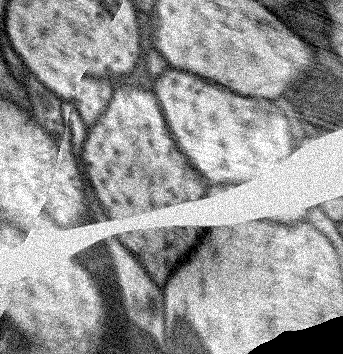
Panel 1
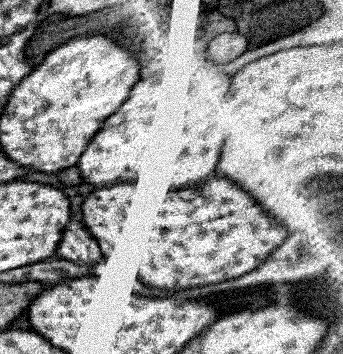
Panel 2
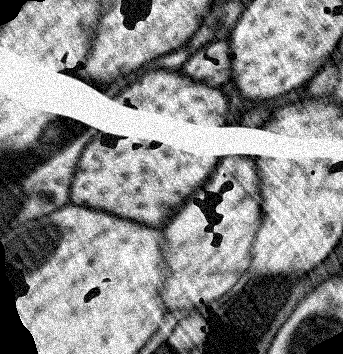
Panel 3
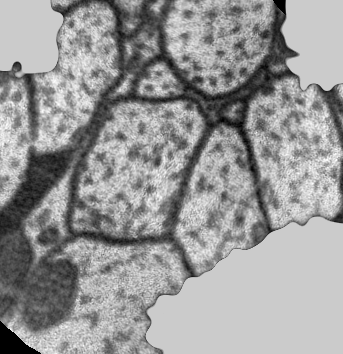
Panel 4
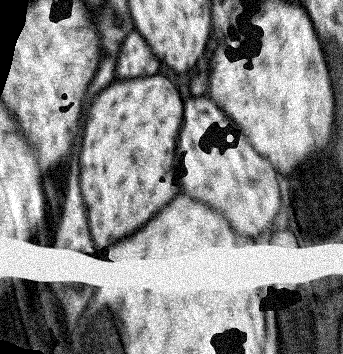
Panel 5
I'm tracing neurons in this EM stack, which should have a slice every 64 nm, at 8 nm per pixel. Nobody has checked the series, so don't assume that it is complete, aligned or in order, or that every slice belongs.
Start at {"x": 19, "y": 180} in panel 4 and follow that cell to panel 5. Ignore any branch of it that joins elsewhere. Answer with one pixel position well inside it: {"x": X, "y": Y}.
{"x": 0, "y": 184}

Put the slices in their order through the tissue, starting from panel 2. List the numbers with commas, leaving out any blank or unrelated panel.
2, 3, 5, 1, 4

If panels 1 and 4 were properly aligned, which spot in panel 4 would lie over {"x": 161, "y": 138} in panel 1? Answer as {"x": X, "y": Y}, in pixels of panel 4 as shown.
{"x": 181, "y": 159}

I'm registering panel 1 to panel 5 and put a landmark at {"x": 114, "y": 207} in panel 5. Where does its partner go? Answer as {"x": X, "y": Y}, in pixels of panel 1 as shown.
{"x": 160, "y": 236}

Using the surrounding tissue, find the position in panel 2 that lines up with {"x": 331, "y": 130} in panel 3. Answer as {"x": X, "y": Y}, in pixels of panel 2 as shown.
{"x": 22, "y": 127}

